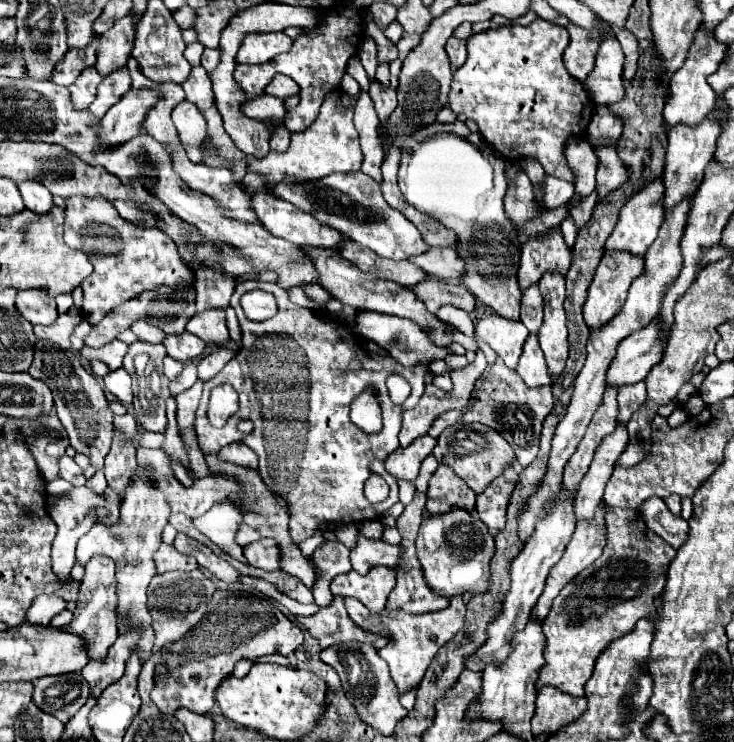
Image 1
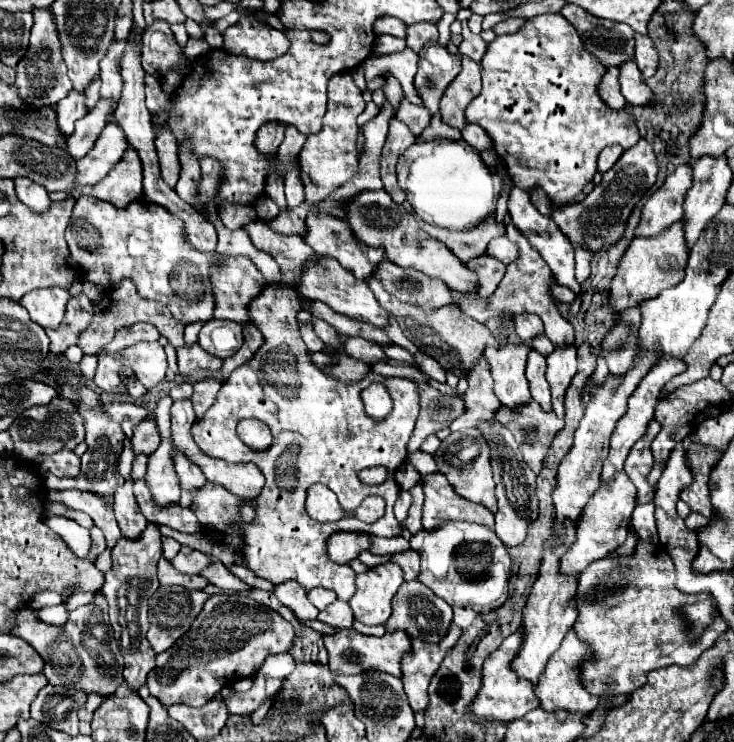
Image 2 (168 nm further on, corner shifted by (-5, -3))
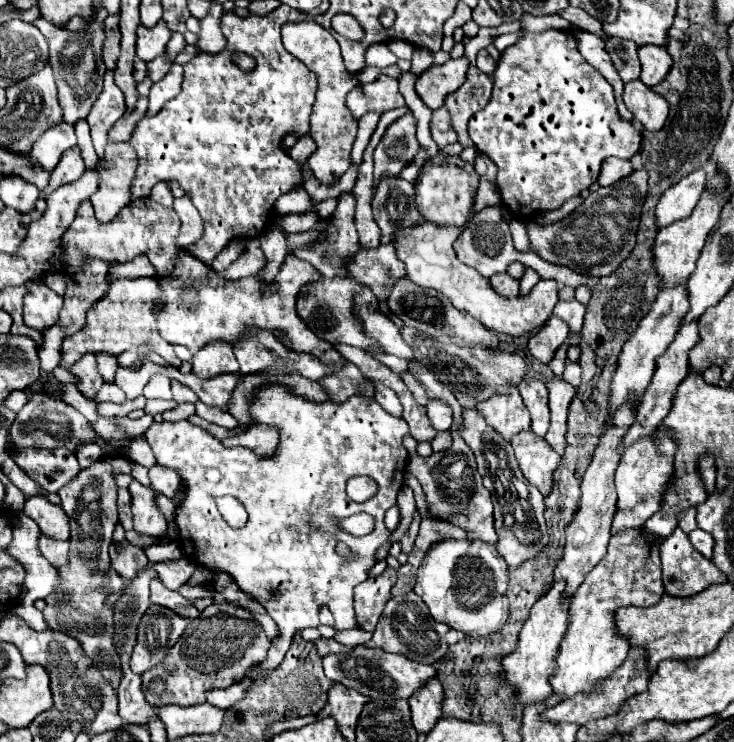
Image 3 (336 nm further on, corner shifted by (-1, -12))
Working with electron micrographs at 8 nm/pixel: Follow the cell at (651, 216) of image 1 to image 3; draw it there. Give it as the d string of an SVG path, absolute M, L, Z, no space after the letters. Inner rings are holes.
M694 170L684 180L668 188L656 206L656 224L664 228L676 220L684 220L692 214L702 190L706 186L706 172Z

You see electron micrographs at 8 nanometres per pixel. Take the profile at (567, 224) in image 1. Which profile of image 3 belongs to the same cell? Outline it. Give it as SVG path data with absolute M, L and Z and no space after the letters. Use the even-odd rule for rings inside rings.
M424 222L420 228L416 228L416 232L400 232L400 236L396 236L394 246L396 252L400 254L400 260L404 260L408 268L408 278L422 288L432 288L448 296L458 310L468 312L470 316L474 316L494 332L520 338L520 336L530 336L538 328L542 328L552 316L550 310L554 310L558 302L558 284L554 280L540 280L530 294L510 300L496 294L488 278L484 278L474 268L462 264L456 258L452 244L460 236L460 232L462 230L456 226L442 226L432 222Z

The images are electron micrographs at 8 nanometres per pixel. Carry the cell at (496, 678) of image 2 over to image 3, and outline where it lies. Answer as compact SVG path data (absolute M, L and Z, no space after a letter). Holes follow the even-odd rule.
M556 582L546 596L542 596L530 610L530 618L526 620L522 632L520 632L520 640L516 650L504 658L502 666L506 670L506 684L512 684L518 690L518 696L522 700L522 704L526 706L528 702L540 702L544 698L548 698L552 694L552 686L550 686L550 676L556 670L556 656L560 652L560 642L566 634L568 628L568 606L570 600L566 598L566 584Z

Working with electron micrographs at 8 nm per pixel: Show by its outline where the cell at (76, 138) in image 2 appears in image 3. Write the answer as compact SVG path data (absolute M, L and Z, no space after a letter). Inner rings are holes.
M72 148L72 152L66 152L66 154L62 156L62 160L58 162L58 166L52 170L48 188L40 192L40 198L46 200L46 196L50 196L56 188L60 188L60 186L64 186L64 184L70 184L70 182L78 180L82 174L84 174L82 156L80 156L78 148Z

